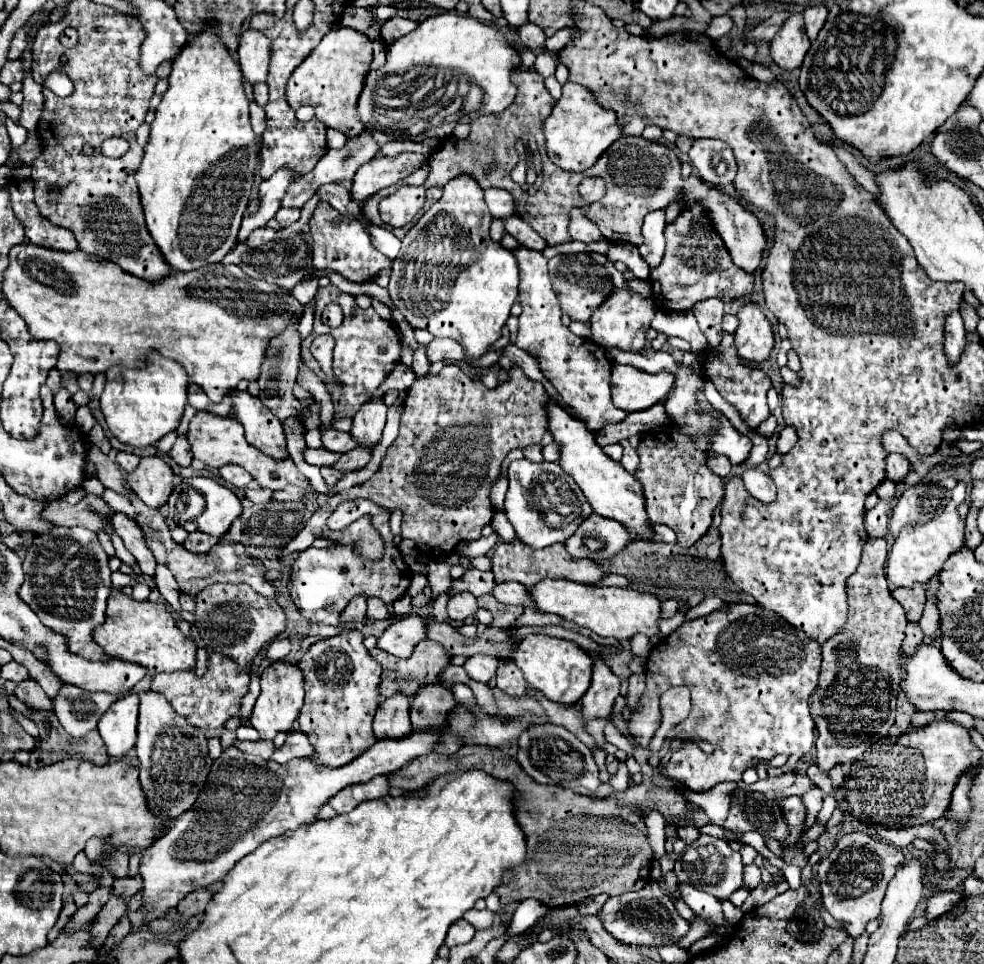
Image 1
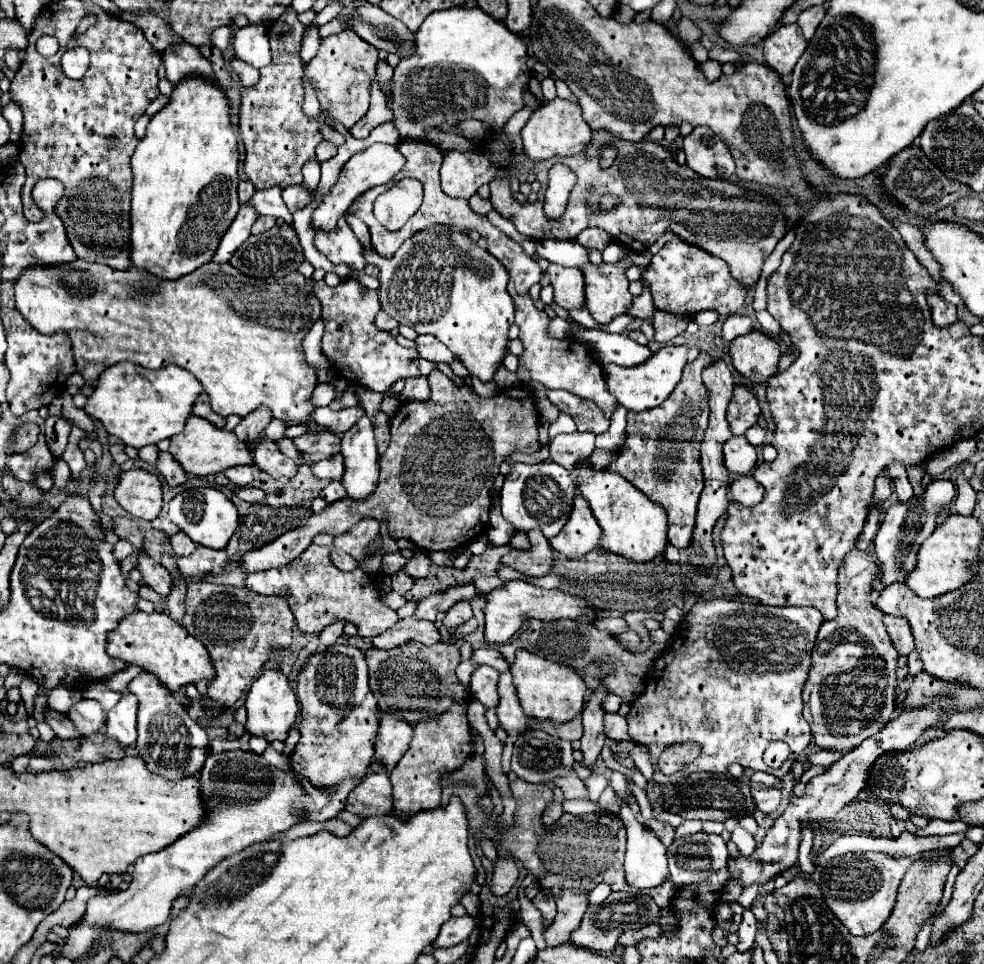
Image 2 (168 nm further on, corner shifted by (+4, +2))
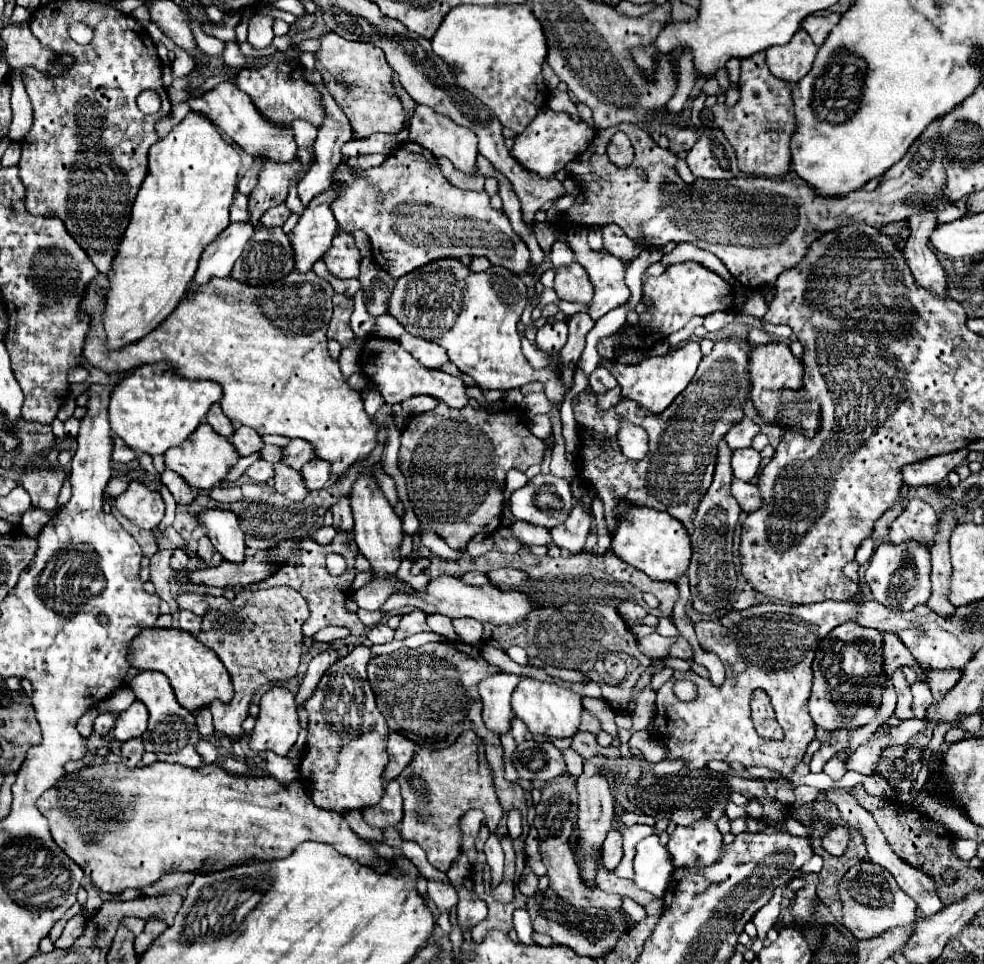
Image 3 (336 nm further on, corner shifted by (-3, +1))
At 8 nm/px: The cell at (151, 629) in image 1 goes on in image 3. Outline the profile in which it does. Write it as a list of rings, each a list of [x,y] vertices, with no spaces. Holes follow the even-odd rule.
[[[149,627],[139,631],[139,635],[129,643],[129,663],[137,669],[151,669],[167,675],[169,683],[175,689],[177,701],[185,709],[191,709],[191,713],[195,713],[203,705],[209,705],[213,699],[221,699],[227,703],[233,697],[233,685],[229,673],[221,665],[219,657],[215,657],[211,649],[199,643],[193,633],[183,629]]]

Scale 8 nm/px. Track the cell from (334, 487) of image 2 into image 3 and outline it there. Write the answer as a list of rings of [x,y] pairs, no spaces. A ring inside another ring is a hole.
[[[341,497],[333,507],[333,527],[335,529],[343,529],[343,531],[353,531],[353,515],[351,515],[351,507],[349,507],[349,499]]]

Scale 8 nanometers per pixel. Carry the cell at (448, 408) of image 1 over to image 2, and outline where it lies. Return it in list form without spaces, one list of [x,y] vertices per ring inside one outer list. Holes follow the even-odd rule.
[[[434,370],[428,382],[432,390],[428,402],[408,402],[390,418],[392,440],[382,456],[380,482],[374,494],[360,504],[344,498],[326,506],[320,514],[312,514],[304,526],[246,552],[240,562],[246,574],[280,568],[300,556],[316,534],[338,536],[364,518],[380,520],[386,516],[394,538],[406,538],[430,550],[464,548],[488,530],[490,494],[498,466],[512,452],[540,450],[534,398],[528,390],[514,390],[518,398],[510,398],[510,392],[504,392],[504,398],[480,398],[466,386],[454,388],[440,370]]]

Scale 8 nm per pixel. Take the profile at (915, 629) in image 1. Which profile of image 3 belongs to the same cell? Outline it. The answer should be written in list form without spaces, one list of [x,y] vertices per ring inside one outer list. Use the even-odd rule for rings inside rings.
[[[898,668],[895,671],[892,679],[897,691],[897,705],[895,708],[895,713],[897,713],[897,717],[901,717],[901,719],[913,718],[913,697],[910,692],[910,686],[908,685],[901,668]]]

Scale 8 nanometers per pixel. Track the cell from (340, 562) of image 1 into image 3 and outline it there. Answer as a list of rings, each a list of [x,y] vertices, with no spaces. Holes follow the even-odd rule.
[[[337,531],[333,543],[329,545],[319,545],[317,541],[313,539],[303,539],[301,541],[301,553],[295,555],[295,557],[289,557],[283,567],[279,567],[279,571],[273,575],[273,577],[267,577],[267,581],[261,581],[261,583],[253,583],[249,587],[243,587],[245,591],[257,591],[257,589],[267,589],[267,587],[277,587],[277,585],[289,585],[293,589],[297,589],[305,601],[309,603],[309,609],[311,609],[311,619],[303,625],[303,633],[307,637],[313,637],[317,631],[325,629],[325,627],[331,627],[331,625],[341,625],[341,627],[347,627],[351,629],[353,635],[365,635],[369,629],[361,623],[361,619],[357,617],[357,613],[351,613],[347,609],[347,599],[349,599],[349,593],[351,593],[351,585],[353,585],[353,579],[357,575],[355,571],[355,559],[359,555],[359,549],[355,547],[355,539],[353,539],[353,533],[345,533],[345,531]],[[327,553],[341,553],[345,559],[347,559],[347,573],[339,575],[339,577],[333,577],[327,567],[325,567],[325,555]]]

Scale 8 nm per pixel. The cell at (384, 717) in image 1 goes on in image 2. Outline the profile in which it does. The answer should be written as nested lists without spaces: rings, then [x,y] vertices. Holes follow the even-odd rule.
[[[382,714],[374,758],[384,760],[384,766],[390,772],[408,750],[410,740],[412,740],[410,724],[406,724],[404,720],[398,720],[392,714]]]

